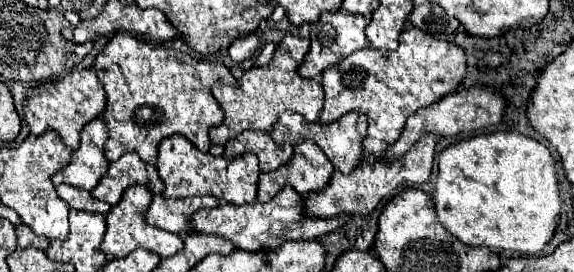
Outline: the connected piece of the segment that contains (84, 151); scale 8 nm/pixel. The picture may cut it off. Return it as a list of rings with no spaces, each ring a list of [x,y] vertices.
[[[92,119],[80,131],[80,147],[72,153],[70,163],[52,177],[54,187],[66,183],[92,191],[100,177],[108,171],[108,161],[102,155],[102,145],[106,143],[106,125],[102,119]]]

